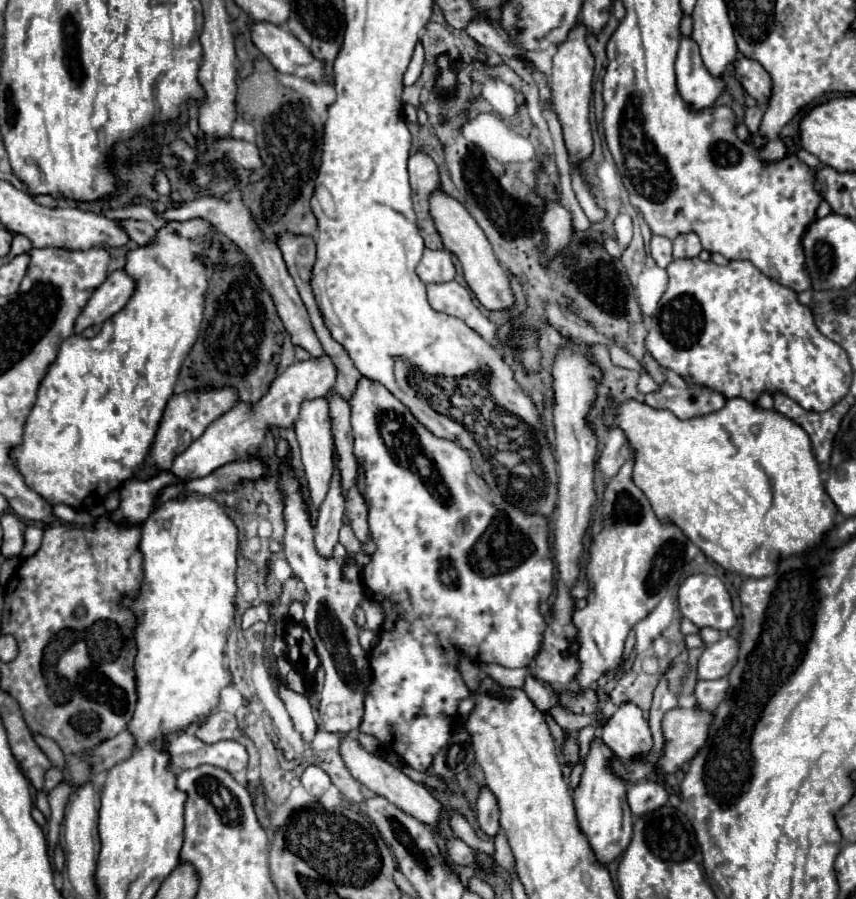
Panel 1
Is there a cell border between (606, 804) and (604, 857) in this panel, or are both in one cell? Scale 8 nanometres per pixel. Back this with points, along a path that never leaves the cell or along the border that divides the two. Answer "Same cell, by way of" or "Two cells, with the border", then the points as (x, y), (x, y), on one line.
Same cell, by way of (602, 853)

